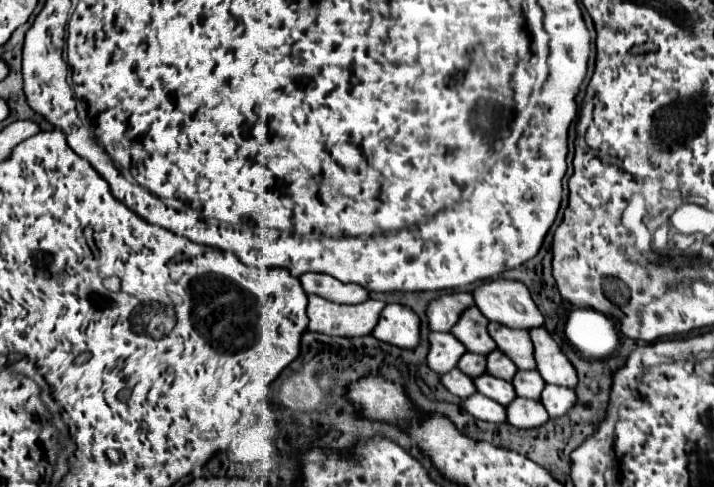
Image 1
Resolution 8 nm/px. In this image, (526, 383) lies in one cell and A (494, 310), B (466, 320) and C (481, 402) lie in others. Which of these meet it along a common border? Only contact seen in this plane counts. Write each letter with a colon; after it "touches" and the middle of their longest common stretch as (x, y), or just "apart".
A: apart
B: apart
C: apart

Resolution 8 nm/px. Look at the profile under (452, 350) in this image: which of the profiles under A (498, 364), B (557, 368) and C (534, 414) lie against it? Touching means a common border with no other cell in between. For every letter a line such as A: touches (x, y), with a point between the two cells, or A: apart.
A: apart
B: apart
C: apart

